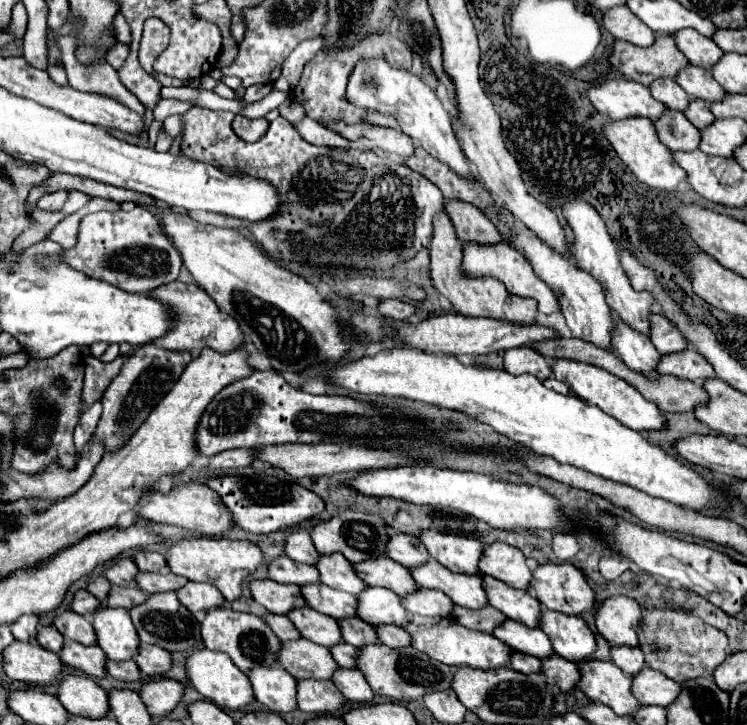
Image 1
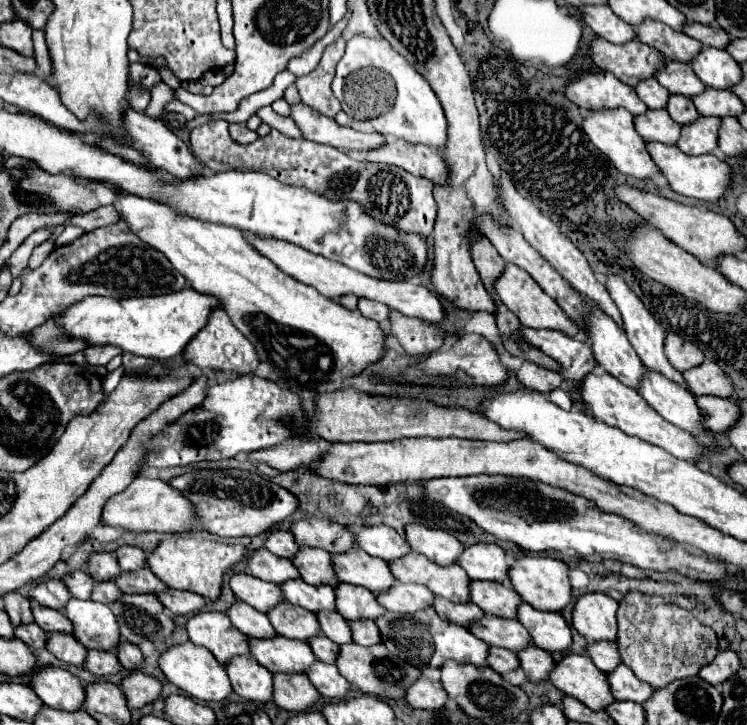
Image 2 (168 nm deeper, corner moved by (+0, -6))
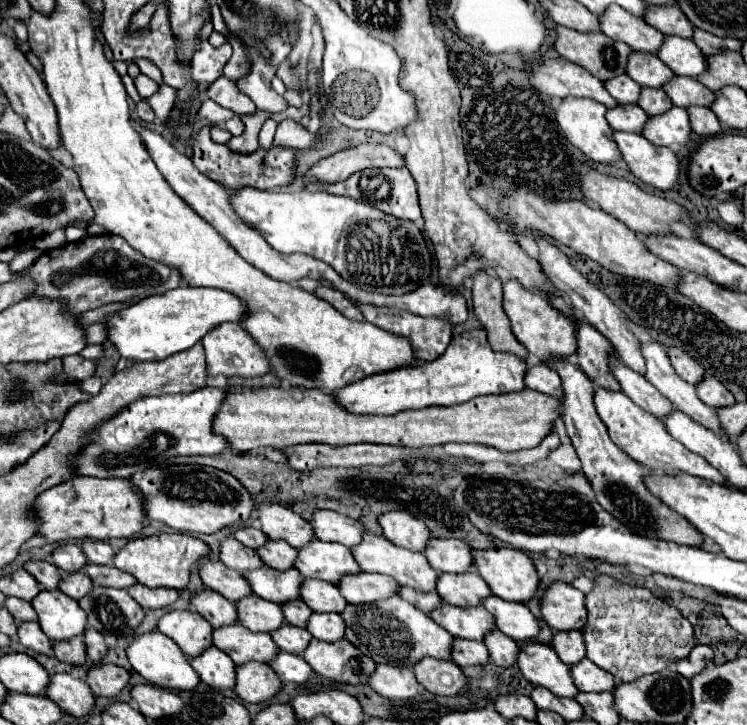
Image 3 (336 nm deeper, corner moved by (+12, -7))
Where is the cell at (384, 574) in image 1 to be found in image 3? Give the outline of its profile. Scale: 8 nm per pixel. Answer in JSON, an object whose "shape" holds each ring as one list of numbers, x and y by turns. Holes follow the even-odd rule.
{"shape":[[314,540,304,548,298,548,298,558,294,564,304,578,318,578,336,584,344,574,360,572,356,560,350,554,350,548,344,548,336,542]]}

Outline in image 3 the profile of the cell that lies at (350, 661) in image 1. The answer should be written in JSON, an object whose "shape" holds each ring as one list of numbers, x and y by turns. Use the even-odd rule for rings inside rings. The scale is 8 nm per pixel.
{"shape":[[282,624,278,630,270,632,270,636,280,650,286,650,286,652,292,652,292,654,302,654,304,648,308,646,310,638,312,638,302,628,296,628,296,626,290,626,290,624]]}

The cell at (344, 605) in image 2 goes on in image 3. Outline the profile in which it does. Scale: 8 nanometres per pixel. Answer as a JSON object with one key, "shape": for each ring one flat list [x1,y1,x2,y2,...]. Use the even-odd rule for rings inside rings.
{"shape":[[304,580,300,598,312,608,312,612,342,612,346,608,340,590,324,580]]}

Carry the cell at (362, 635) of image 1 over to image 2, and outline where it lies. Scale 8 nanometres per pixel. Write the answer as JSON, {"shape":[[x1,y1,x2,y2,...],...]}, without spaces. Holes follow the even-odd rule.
{"shape":[[320,611,316,613,320,625,322,625,322,631,324,635,328,635,328,639,332,639,334,643,338,645,344,645,344,643,352,643,352,629,348,627,348,621,336,613,336,611]]}

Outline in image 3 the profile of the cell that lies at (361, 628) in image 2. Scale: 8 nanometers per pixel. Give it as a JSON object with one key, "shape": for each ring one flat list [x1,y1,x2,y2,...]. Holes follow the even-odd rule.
{"shape":[[312,614,308,618,308,628,306,628,314,638,334,642,344,638,344,622,338,614]]}

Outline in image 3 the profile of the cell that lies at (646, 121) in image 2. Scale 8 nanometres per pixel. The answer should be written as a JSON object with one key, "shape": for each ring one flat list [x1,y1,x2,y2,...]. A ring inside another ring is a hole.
{"shape":[[626,104,626,106,616,106,606,112,606,120,614,130,624,130,624,132,642,132,648,114,638,106,638,104]]}

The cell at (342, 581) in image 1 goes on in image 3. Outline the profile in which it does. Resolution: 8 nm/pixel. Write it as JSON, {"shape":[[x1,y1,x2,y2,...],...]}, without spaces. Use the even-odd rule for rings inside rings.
{"shape":[[268,540,268,544,260,546,256,552,260,554,260,560,264,564,268,564,270,568,280,570,280,572,294,566,294,560,296,560,296,554,298,554,296,548,292,548,290,544,284,544,282,540,280,542]]}

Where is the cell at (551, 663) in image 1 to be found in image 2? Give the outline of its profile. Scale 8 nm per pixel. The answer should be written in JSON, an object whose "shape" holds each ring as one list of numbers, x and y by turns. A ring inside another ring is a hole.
{"shape":[[530,645,528,649,520,651,518,659,520,659,520,667,524,669,528,681,532,681,532,683,548,681,552,667,556,667,556,661,552,659,552,655,548,655,548,651,544,651,536,645]]}

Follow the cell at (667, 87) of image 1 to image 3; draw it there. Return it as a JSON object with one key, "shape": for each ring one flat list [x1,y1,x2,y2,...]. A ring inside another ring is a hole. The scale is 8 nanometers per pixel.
{"shape":[[626,74,606,80,604,86,616,98,618,104,636,104,636,100,640,96,640,86,632,78,628,78]]}

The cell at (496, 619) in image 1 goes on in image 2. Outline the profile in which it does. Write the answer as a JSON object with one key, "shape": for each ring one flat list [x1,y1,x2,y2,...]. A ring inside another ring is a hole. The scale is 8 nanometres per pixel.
{"shape":[[436,597,436,601,434,601,434,609,442,619,462,625,462,627,468,627,468,623,472,623,472,619,484,617,484,611,480,611,480,607,476,607,474,603,458,605,458,603,450,603,448,599,440,599,440,597]]}

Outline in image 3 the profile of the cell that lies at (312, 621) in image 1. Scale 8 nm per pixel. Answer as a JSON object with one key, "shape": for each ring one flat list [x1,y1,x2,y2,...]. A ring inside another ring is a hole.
{"shape":[[246,596,236,602,236,614,244,628,252,632,272,632,284,624,282,608,258,596]]}

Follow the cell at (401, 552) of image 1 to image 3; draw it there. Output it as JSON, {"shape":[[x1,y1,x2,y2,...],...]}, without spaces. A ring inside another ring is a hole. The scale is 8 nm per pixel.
{"shape":[[316,510,310,518,314,536,322,542,338,542,348,548,356,546,362,538,364,526,348,516,338,516,334,510]]}

